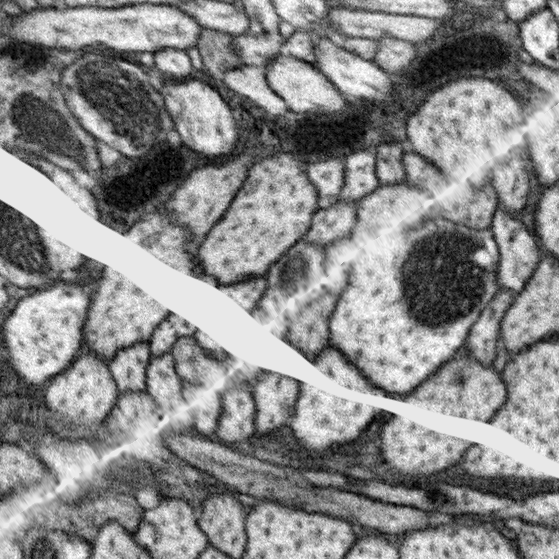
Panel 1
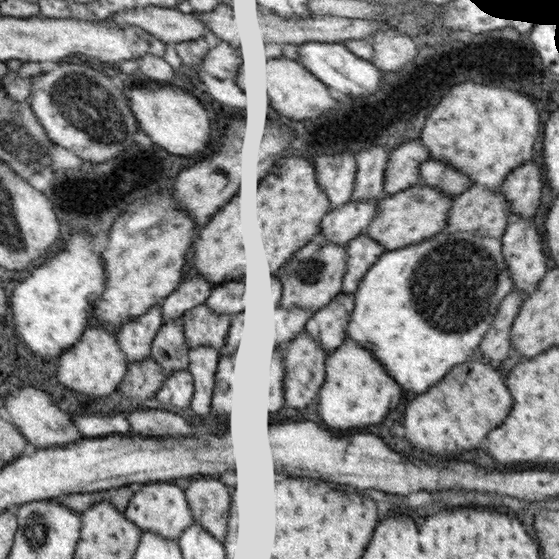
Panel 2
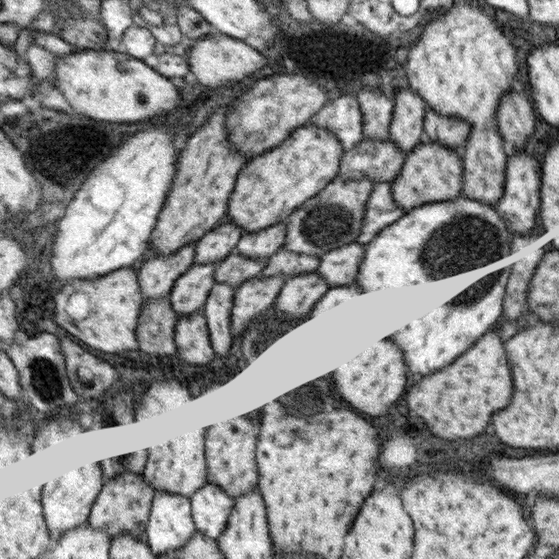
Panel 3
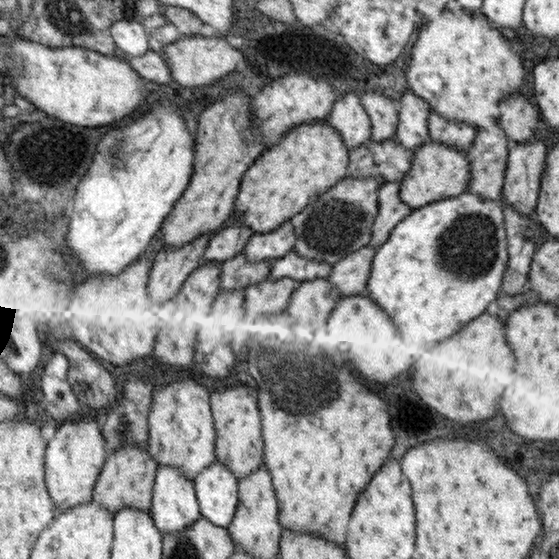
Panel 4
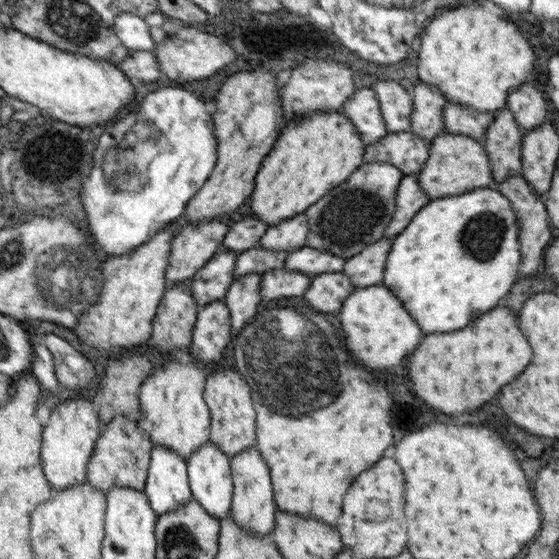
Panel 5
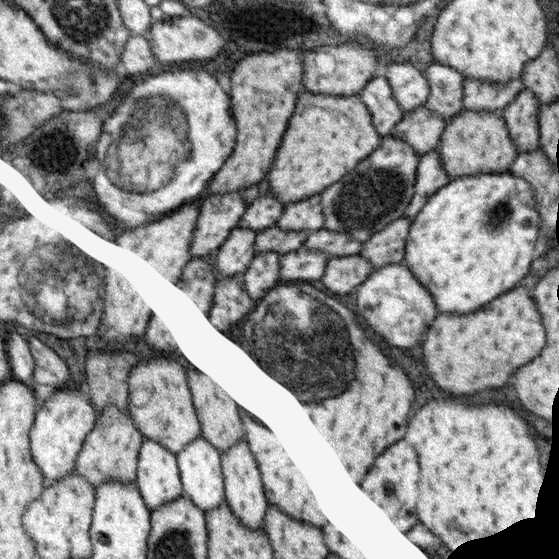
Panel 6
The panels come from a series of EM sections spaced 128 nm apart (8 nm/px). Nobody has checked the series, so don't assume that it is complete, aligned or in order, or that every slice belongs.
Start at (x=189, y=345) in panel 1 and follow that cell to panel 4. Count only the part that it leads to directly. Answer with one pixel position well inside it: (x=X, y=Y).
(x=239, y=274)

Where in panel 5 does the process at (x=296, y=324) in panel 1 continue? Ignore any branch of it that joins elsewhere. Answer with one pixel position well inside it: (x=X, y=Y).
(x=366, y=269)

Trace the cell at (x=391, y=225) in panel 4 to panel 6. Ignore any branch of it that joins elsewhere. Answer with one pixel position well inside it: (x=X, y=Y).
(x=430, y=178)

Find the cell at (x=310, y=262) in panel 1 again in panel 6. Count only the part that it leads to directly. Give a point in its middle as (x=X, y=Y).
(x=374, y=197)

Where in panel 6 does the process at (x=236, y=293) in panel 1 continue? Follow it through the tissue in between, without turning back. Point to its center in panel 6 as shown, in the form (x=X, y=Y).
(x=304, y=216)

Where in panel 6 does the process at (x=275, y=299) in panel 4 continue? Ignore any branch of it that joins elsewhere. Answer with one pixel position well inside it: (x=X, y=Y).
(x=302, y=265)

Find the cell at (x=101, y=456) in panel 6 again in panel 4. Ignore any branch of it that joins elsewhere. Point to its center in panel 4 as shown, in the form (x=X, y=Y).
(x=130, y=480)

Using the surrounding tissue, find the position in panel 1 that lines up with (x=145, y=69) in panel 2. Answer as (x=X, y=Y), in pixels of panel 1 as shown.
(x=160, y=55)

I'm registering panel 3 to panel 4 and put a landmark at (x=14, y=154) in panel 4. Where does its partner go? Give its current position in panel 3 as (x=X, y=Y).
(x=18, y=150)

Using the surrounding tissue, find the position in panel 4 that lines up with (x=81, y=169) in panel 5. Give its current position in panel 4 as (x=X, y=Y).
(x=74, y=167)

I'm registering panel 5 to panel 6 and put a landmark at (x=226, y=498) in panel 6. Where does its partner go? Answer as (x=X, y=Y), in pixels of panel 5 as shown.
(x=236, y=488)

